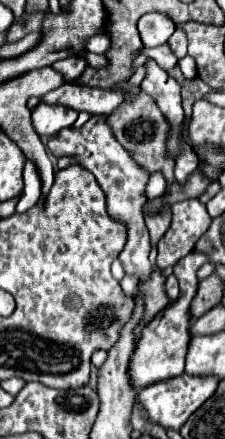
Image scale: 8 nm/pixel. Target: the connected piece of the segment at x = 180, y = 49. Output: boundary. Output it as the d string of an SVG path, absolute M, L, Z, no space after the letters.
M177 28L173 32L173 36L169 38L169 46L171 46L171 50L175 52L177 58L183 58L187 54L187 36L185 36L185 32L181 28Z

